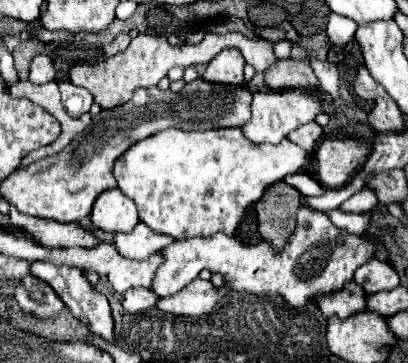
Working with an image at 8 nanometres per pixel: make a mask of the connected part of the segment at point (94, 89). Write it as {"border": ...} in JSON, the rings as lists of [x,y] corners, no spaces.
{"border":[[[206,32],[204,40],[200,44],[186,42],[182,46],[172,46],[162,36],[156,38],[156,36],[150,36],[150,34],[138,34],[136,38],[132,38],[130,46],[124,52],[118,52],[112,58],[102,60],[102,62],[75,64],[68,72],[68,76],[70,76],[70,82],[74,86],[84,86],[86,90],[90,90],[92,96],[94,96],[94,102],[100,108],[110,110],[110,108],[116,108],[116,106],[128,102],[132,98],[132,92],[138,86],[140,88],[156,86],[158,80],[164,78],[172,66],[188,68],[188,66],[208,64],[224,48],[238,48],[242,52],[242,56],[246,58],[246,62],[256,68],[256,72],[264,72],[264,70],[268,70],[270,66],[274,66],[278,62],[278,58],[272,52],[270,42],[266,42],[262,38],[246,38],[246,36],[236,34],[236,32],[230,32],[230,34],[224,34],[224,36]]]}

